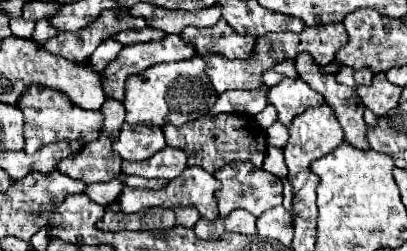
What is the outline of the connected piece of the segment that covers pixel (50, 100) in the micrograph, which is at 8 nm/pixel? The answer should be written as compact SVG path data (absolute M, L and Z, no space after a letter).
M30 86L18 100L18 108L24 112L24 138L26 138L24 152L28 154L34 154L40 146L46 146L50 142L60 142L60 140L66 140L66 142L76 140L82 144L94 142L102 128L100 116L76 106L60 90L50 90L44 86Z

